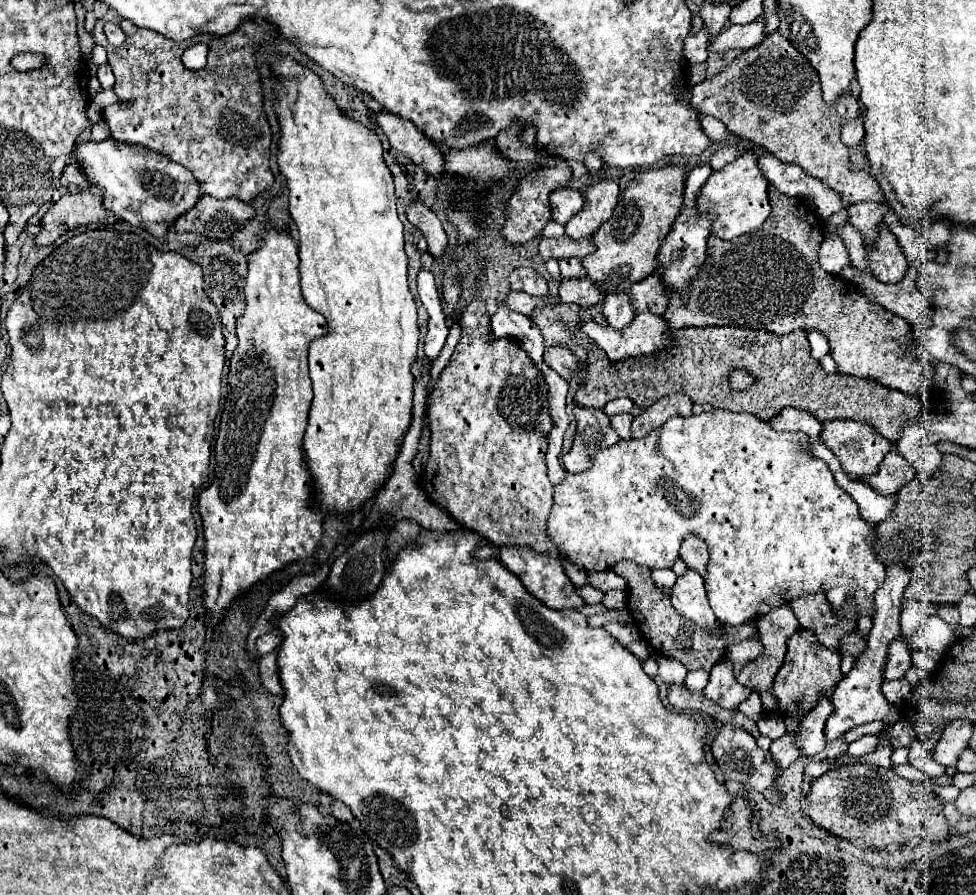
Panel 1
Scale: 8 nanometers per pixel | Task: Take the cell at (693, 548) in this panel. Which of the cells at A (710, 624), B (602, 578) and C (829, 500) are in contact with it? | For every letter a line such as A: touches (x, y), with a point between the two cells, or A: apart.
A: touches (696, 571)
B: apart
C: touches (706, 546)

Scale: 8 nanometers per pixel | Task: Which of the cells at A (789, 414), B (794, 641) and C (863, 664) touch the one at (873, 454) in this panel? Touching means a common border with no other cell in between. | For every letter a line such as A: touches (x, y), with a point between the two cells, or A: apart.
A: touches (821, 431)
B: apart
C: apart

